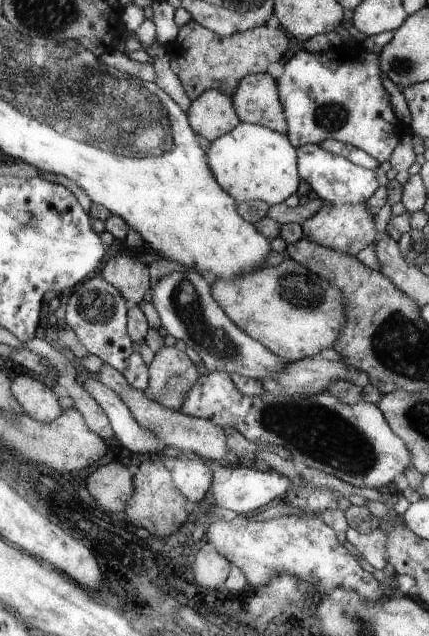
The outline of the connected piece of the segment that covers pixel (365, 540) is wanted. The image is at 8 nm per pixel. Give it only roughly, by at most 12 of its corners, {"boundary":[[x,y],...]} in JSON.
{"boundary":[[377,526],[346,541],[375,569],[387,567],[387,532]]}

